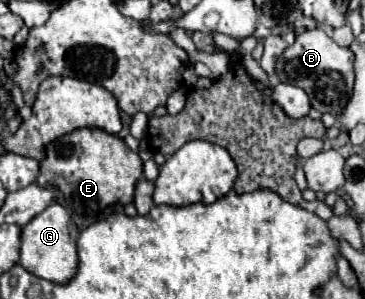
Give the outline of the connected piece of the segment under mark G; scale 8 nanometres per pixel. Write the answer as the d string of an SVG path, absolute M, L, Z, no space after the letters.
M59 203L49 205L43 213L35 215L21 231L21 261L29 273L53 281L53 283L67 283L77 271L77 235L79 229L73 223L69 211Z

